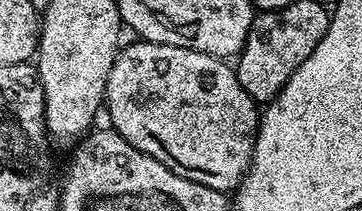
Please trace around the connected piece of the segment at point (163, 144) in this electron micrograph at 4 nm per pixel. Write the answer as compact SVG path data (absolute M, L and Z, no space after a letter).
M134 39L130 46L119 48L118 58L112 63L112 71L108 75L106 84L106 99L104 102L105 112L110 112L109 124L114 132L122 136L132 147L136 147L141 153L152 155L164 167L168 167L176 175L184 179L192 179L192 183L200 183L204 187L212 187L216 191L229 194L237 190L239 183L244 179L246 172L250 170L250 160L254 154L254 140L258 134L258 122L260 109L255 101L250 98L248 91L240 85L240 79L233 68L225 60L206 54L204 51L196 51L182 46L168 46L165 43L152 43Z

